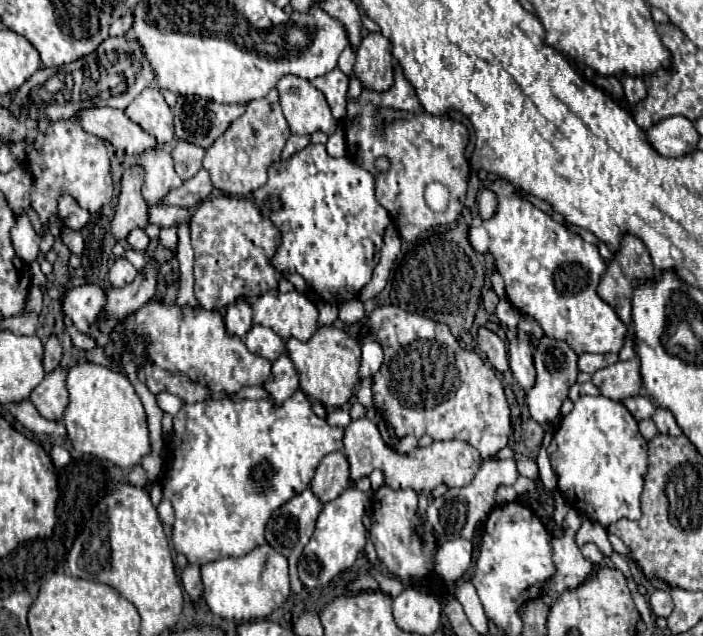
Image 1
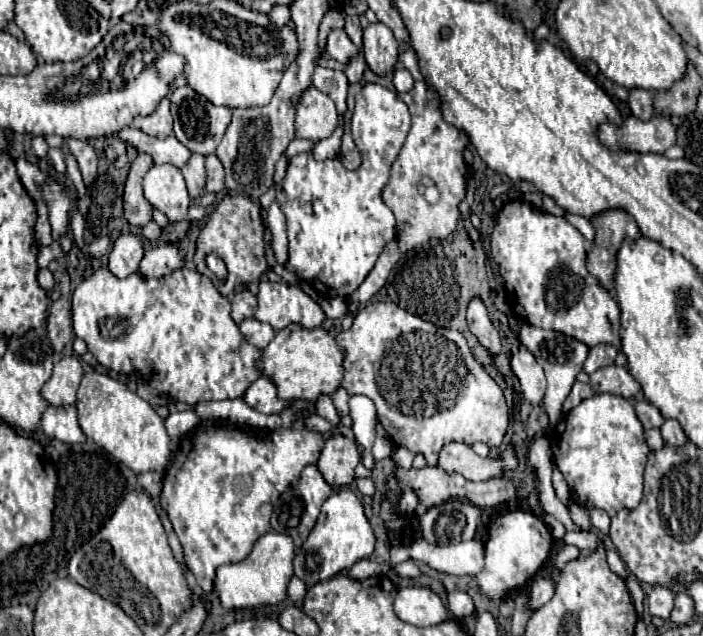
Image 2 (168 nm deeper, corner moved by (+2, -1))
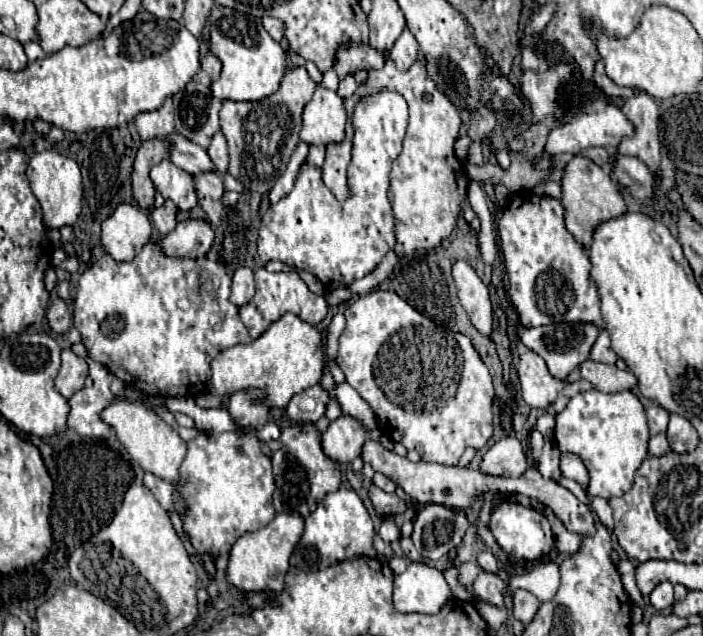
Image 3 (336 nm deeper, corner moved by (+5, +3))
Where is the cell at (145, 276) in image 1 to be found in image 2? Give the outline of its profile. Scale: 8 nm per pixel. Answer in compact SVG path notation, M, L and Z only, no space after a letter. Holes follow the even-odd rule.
M163 244L163 246L155 246L145 252L139 264L139 274L143 278L161 278L181 266L183 266L183 260L177 248L173 244Z

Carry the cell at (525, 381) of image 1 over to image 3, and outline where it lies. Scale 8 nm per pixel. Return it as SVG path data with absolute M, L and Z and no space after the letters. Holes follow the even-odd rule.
M528 350L520 356L518 378L526 404L530 404L532 408L548 408L558 398L566 384L576 382L582 377L579 369L575 369L566 380L558 380L548 372L544 358Z

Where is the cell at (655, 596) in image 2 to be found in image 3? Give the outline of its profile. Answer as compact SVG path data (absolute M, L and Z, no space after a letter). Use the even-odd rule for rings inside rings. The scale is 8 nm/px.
M660 582L650 594L650 604L656 610L666 610L666 608L672 606L672 602L674 602L674 586L672 586L672 582Z

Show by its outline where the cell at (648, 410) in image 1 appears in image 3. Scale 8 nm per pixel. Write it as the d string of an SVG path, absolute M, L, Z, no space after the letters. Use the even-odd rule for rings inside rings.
M652 404L650 408L646 408L646 416L648 416L650 434L660 434L660 432L666 430L670 414L668 414L660 404Z

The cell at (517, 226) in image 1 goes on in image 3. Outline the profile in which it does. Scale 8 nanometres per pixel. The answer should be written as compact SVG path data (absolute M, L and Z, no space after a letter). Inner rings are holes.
M534 192L514 196L498 222L498 234L510 280L510 304L524 328L552 322L592 322L602 328L598 288L590 280L590 260L566 230L560 200Z

